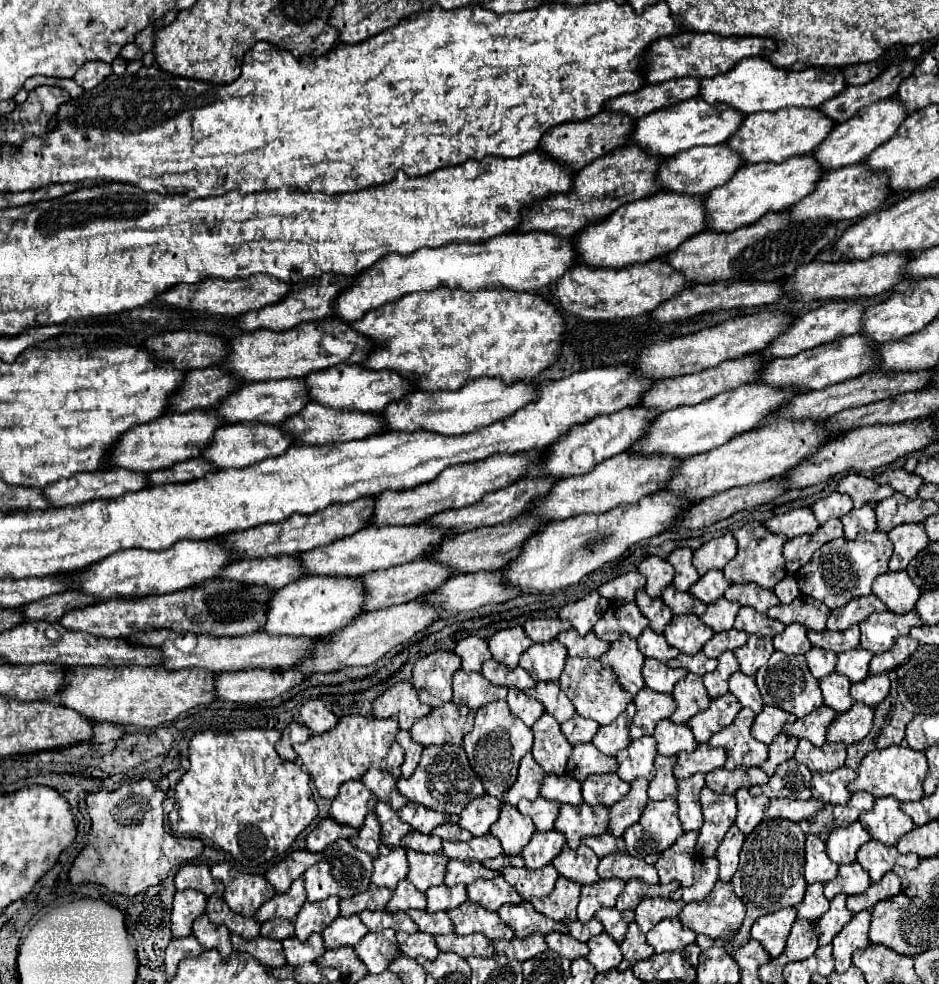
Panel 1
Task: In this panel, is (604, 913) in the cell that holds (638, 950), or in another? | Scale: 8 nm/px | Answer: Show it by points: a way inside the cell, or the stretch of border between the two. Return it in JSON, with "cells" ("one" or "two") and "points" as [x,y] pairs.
{"cells":"two","points":[[620,943],[623,941],[623,938],[627,933],[628,927],[635,921]]}

